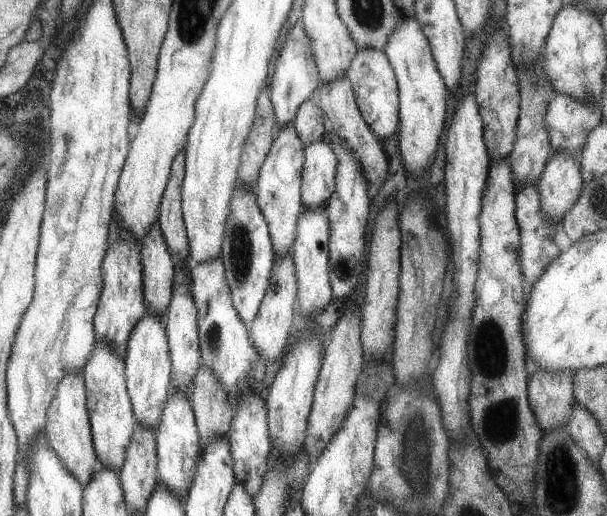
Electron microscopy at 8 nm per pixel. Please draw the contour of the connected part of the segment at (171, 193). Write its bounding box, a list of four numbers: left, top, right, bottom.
[157,149,189,265]

